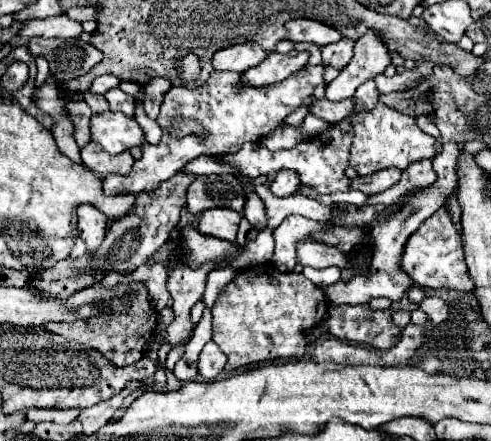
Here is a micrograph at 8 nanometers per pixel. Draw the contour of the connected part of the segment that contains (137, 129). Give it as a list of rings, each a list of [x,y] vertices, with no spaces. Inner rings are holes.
[[[99,112],[91,116],[91,142],[97,142],[105,152],[119,154],[145,142],[143,128],[121,112]]]

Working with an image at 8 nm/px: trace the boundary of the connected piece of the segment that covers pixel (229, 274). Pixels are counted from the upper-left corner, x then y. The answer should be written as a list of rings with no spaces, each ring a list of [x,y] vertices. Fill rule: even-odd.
[[[232,267],[213,270],[208,274],[203,301],[205,306],[212,308],[223,288],[234,278],[235,270]]]

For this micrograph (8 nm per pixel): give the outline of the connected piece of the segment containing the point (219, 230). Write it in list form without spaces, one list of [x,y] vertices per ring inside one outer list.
[[[211,208],[201,214],[199,232],[221,238],[221,240],[235,242],[239,220],[241,220],[241,216],[229,208]]]

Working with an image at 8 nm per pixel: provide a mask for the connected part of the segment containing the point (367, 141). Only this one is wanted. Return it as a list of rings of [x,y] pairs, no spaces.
[[[377,102],[375,110],[371,110],[371,112],[345,118],[339,126],[345,128],[345,132],[353,130],[353,146],[351,146],[349,166],[355,168],[361,176],[371,174],[381,168],[389,168],[389,166],[405,170],[409,164],[417,162],[417,160],[435,156],[435,150],[433,150],[435,138],[425,134],[417,126],[417,120],[413,116],[391,110],[383,102]]]

